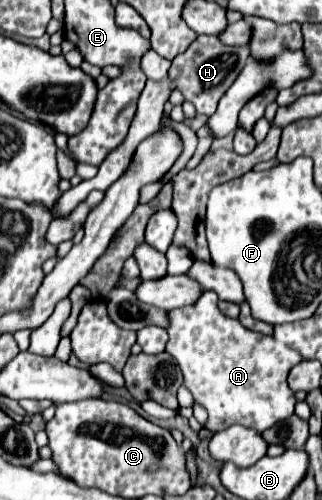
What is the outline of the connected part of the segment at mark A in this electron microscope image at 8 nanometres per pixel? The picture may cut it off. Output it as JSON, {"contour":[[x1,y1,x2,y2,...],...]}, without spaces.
{"contour":[[202,290,202,298,198,298,198,302,172,310,168,314,170,314,170,326,168,326,170,338,166,342,166,352,176,358,184,374,184,386,192,392,194,402,206,408,208,430,220,432,234,424,240,424,258,430,258,434,262,434,276,422,282,422,294,414,296,400,294,392,288,388,286,378,290,368,302,360,302,356,296,350,276,342,272,336,246,330,238,320,224,316,218,308,218,296,210,290]]}

